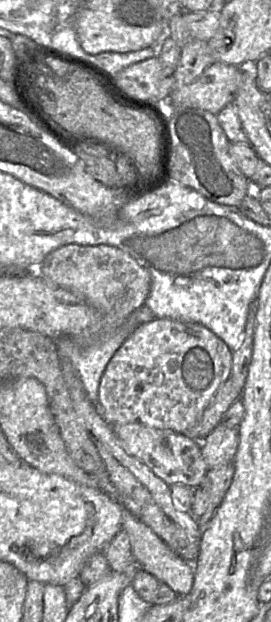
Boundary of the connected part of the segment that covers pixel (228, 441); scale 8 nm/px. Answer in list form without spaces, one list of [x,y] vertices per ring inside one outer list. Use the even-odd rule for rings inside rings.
[[[219,423],[201,444],[201,454],[209,470],[233,462],[239,445],[237,428]]]

